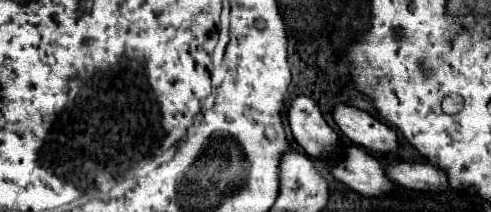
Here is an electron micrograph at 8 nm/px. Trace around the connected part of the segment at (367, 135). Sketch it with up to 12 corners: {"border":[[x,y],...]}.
{"border":[[336,105],[338,129],[358,147],[398,149],[396,131],[366,111]]}

